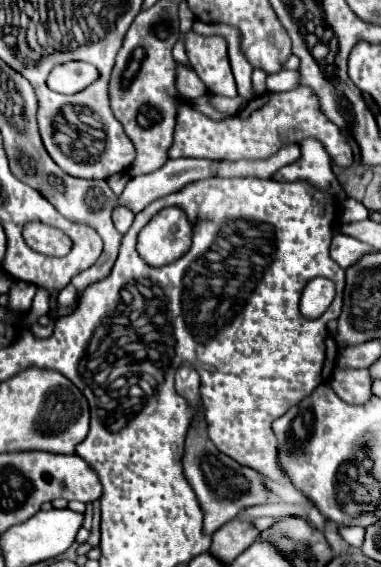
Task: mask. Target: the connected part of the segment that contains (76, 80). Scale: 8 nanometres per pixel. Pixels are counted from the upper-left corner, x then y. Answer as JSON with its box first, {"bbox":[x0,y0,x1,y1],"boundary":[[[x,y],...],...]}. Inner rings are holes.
{"bbox":[48,61,98,93],"boundary":[[[86,61],[56,65],[48,75],[48,87],[56,93],[78,93],[98,77],[98,69]]]}

